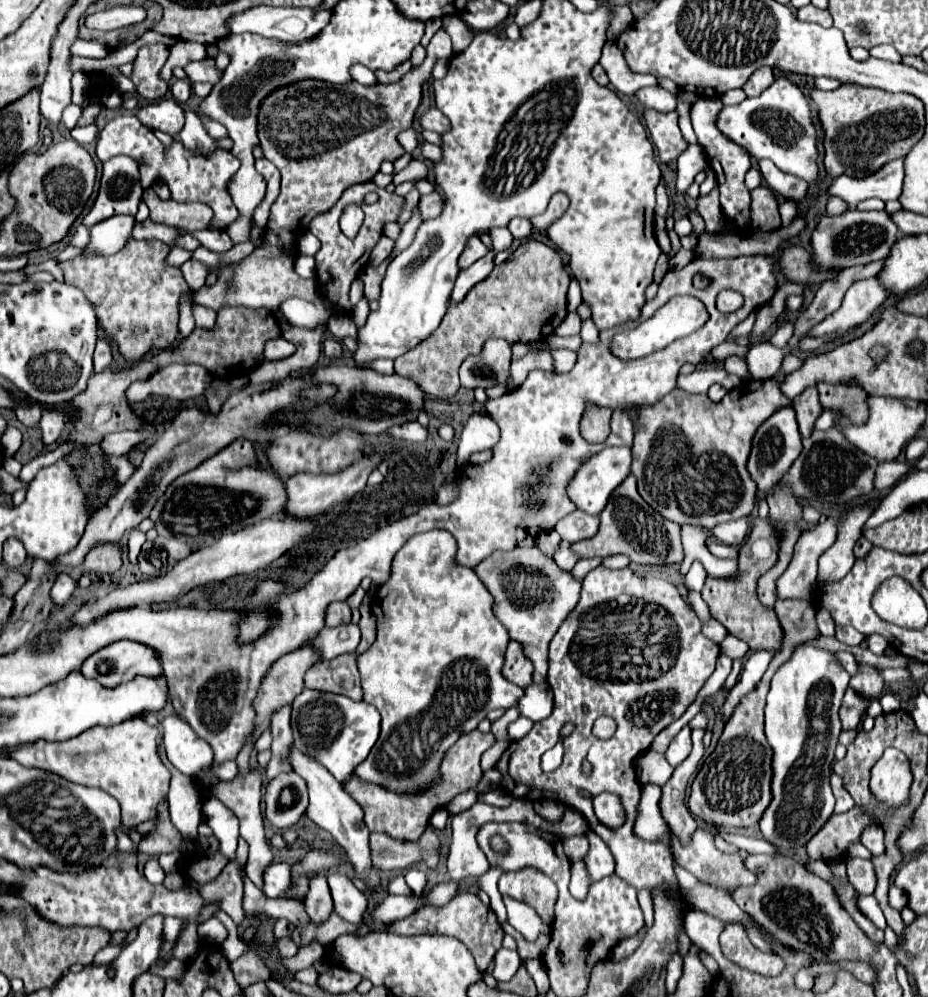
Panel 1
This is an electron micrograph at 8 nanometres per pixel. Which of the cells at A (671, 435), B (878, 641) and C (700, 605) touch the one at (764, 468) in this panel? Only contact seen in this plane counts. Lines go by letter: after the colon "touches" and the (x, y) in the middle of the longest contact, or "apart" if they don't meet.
A: touches (751, 447)
B: apart
C: apart

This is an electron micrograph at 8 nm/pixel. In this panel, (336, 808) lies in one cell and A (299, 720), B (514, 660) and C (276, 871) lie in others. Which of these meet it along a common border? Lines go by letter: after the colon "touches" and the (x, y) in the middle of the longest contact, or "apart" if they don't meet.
A: touches (319, 762)
B: apart
C: apart

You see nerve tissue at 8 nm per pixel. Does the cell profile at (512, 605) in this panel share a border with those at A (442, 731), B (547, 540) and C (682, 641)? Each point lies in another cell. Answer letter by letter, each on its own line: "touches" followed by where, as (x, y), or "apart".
A: touches (493, 600)
B: touches (543, 553)
C: touches (557, 631)

